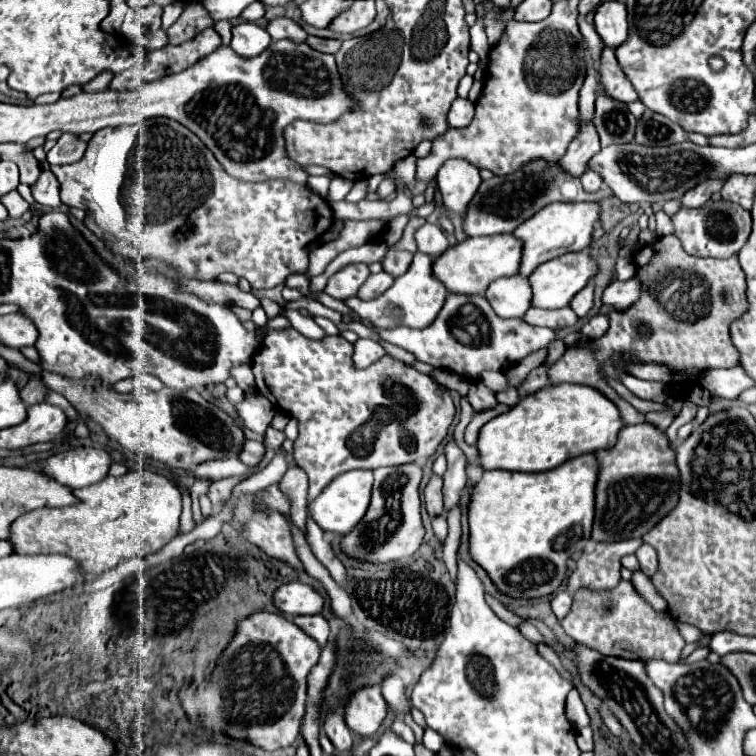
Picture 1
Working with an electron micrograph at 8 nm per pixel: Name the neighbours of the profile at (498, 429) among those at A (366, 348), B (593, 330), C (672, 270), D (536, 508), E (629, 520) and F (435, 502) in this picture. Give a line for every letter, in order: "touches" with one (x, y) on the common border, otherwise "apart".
A: apart
B: apart
C: touches (586, 384)
D: touches (540, 471)
E: touches (615, 444)
F: apart

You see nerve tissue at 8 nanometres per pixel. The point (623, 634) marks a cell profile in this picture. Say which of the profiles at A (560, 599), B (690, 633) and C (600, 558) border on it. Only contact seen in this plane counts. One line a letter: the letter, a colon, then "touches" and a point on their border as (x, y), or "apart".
A: touches (570, 608)
B: touches (680, 633)
C: touches (595, 590)

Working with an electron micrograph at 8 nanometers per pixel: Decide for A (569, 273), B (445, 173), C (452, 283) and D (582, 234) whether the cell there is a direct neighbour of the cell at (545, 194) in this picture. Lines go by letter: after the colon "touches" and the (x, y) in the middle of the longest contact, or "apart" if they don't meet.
A: apart
B: touches (472, 198)
C: touches (490, 235)
D: touches (553, 203)

